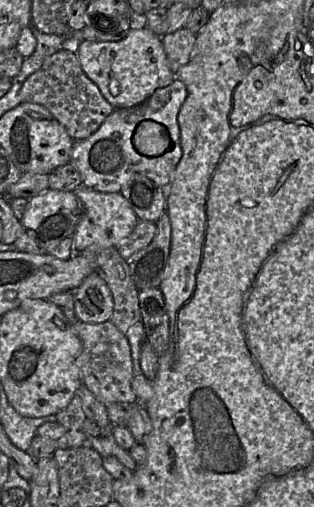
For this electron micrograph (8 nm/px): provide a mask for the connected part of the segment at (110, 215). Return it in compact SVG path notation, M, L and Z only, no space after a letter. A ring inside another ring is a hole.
M85 186L78 187L74 192L83 208L81 219L73 235L74 255L79 255L90 247L116 247L132 234L140 221L121 192L104 193Z

